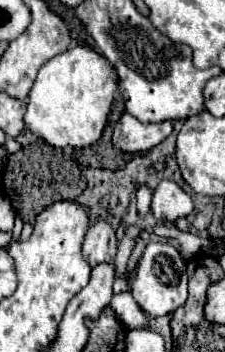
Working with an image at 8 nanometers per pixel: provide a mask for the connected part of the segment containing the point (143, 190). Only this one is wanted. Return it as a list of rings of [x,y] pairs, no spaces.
[[[141,186],[141,188],[137,190],[135,202],[137,202],[137,212],[139,212],[139,218],[143,218],[143,216],[149,212],[149,206],[151,206],[151,188]]]

